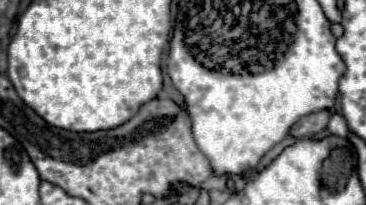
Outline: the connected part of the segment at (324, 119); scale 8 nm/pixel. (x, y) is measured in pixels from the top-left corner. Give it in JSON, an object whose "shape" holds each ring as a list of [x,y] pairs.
{"shape":[[[323,109],[323,111],[317,111],[317,113],[309,113],[309,115],[301,117],[297,121],[297,125],[291,127],[289,135],[291,137],[311,137],[315,133],[321,133],[327,127],[329,117],[331,117],[329,109]]]}

